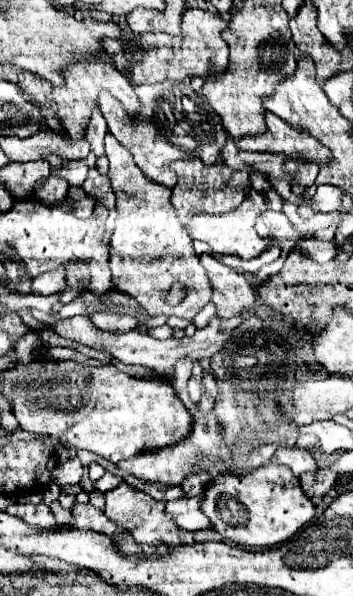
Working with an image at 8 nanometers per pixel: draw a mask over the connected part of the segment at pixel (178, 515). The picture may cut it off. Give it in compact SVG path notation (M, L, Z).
M182 496L178 500L172 500L168 502L168 508L166 512L174 518L174 522L180 526L180 528L186 528L190 532L196 532L196 530L206 530L210 528L210 520L208 516L204 516L204 512L200 512L200 502L202 498L200 496Z

